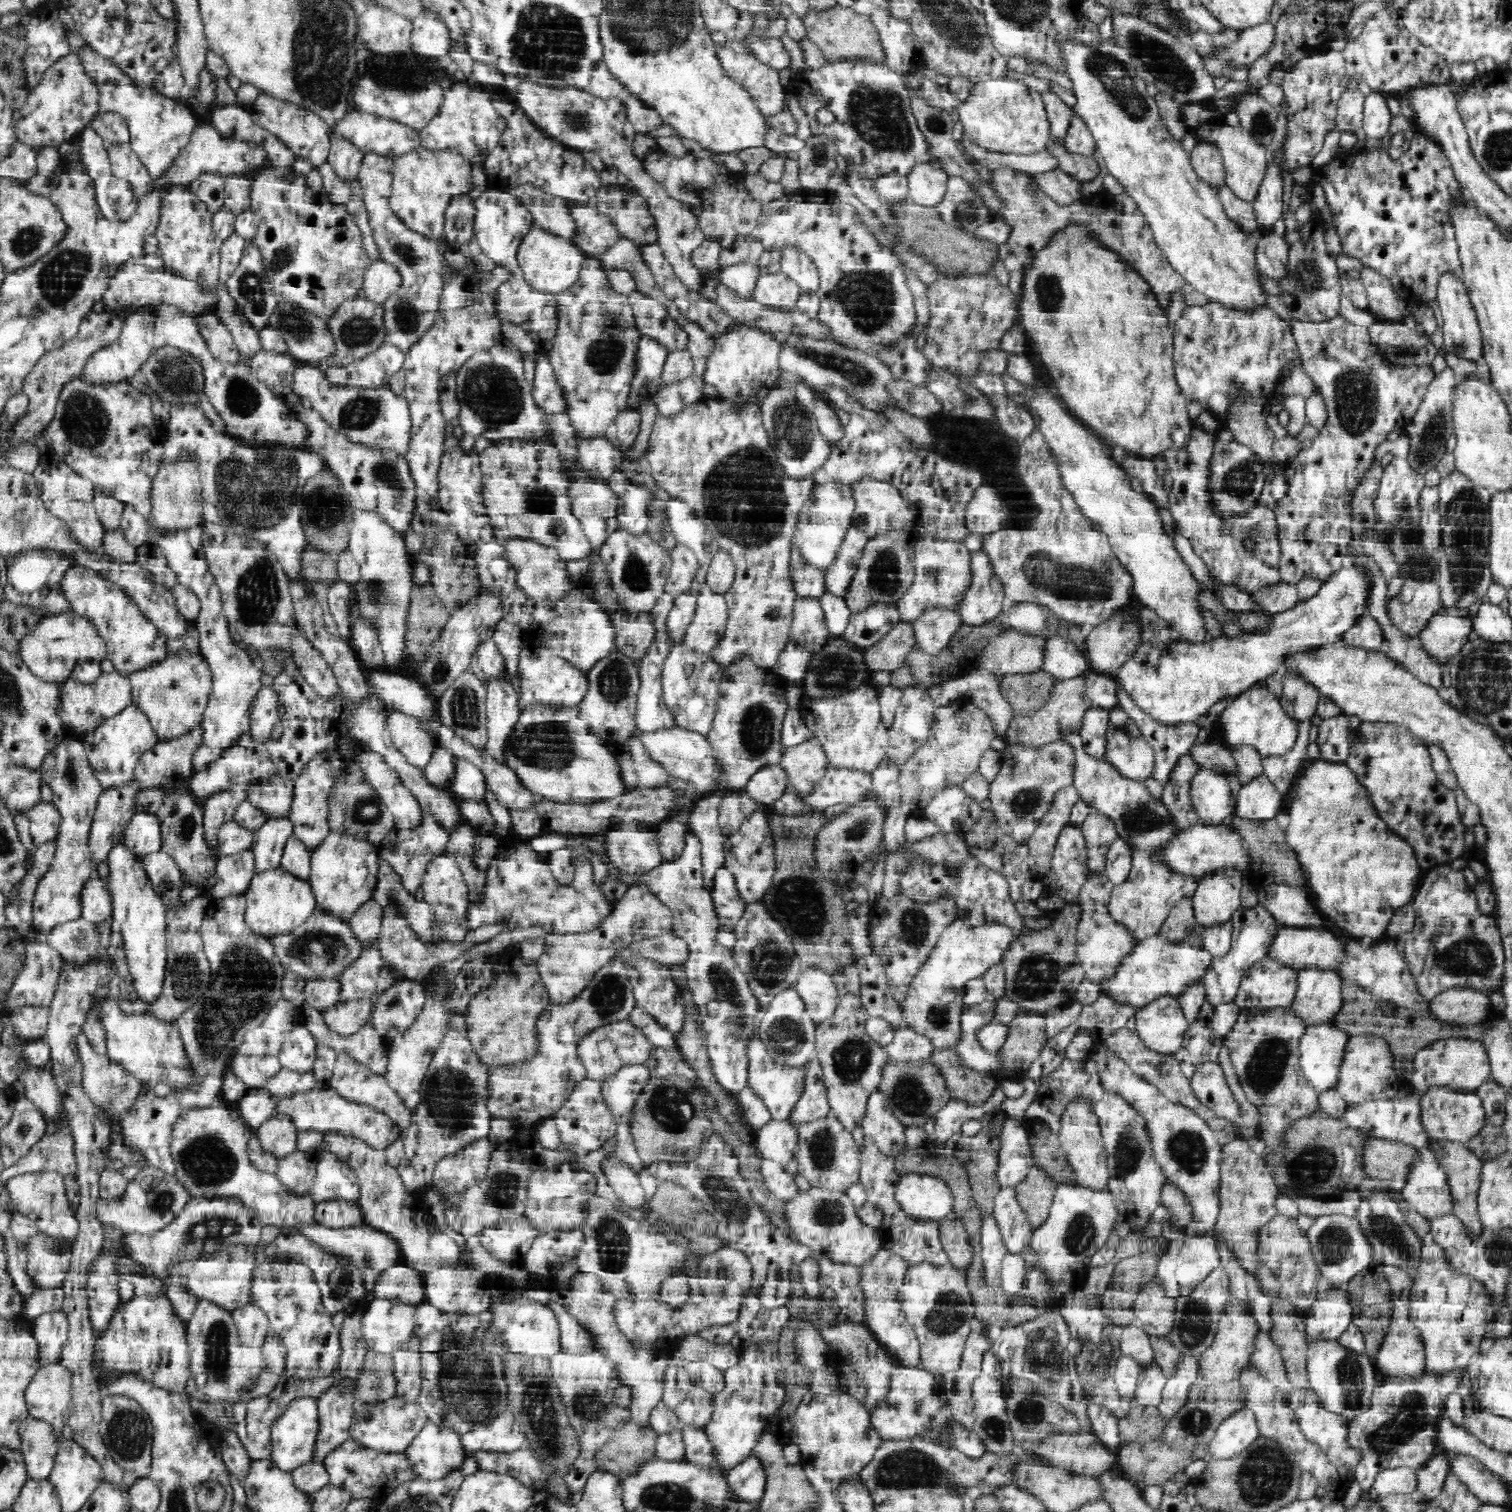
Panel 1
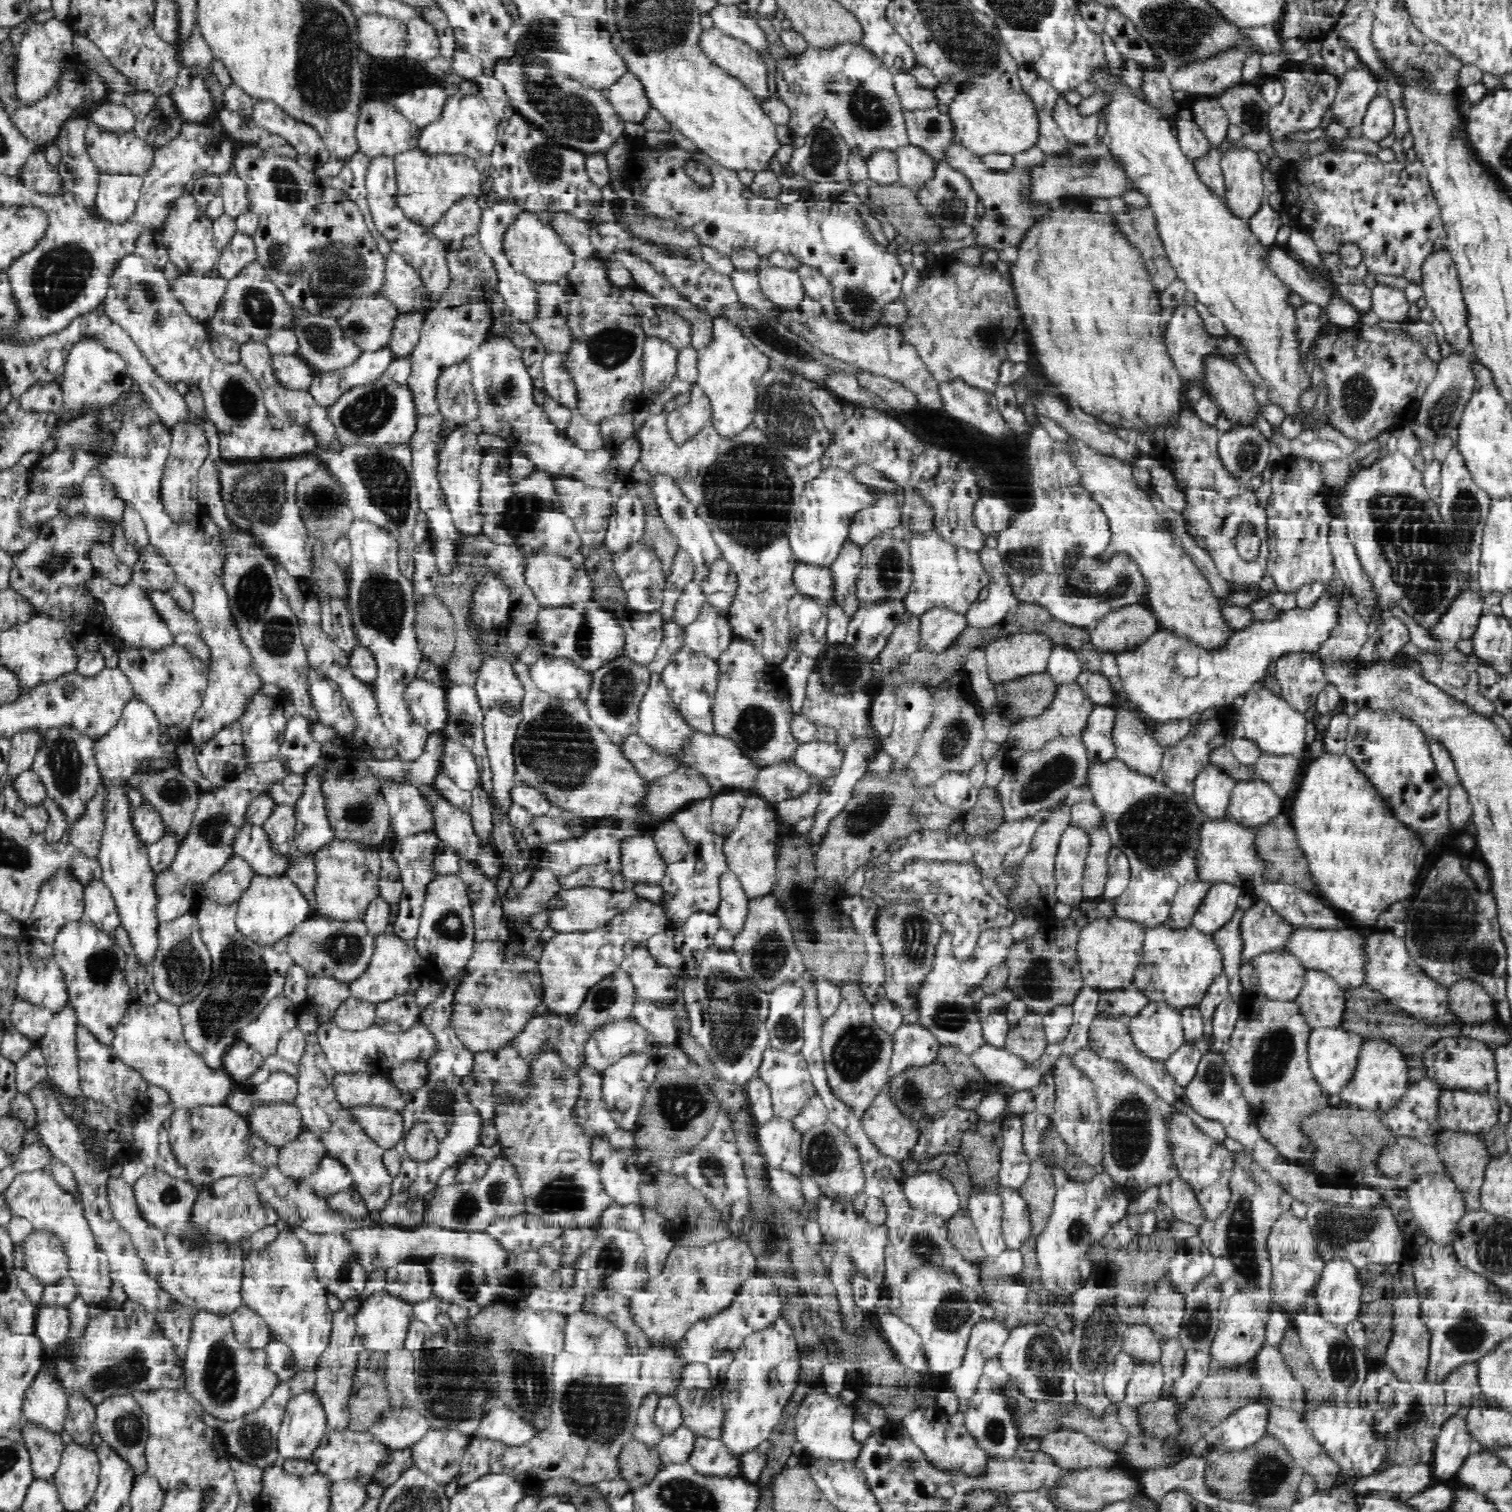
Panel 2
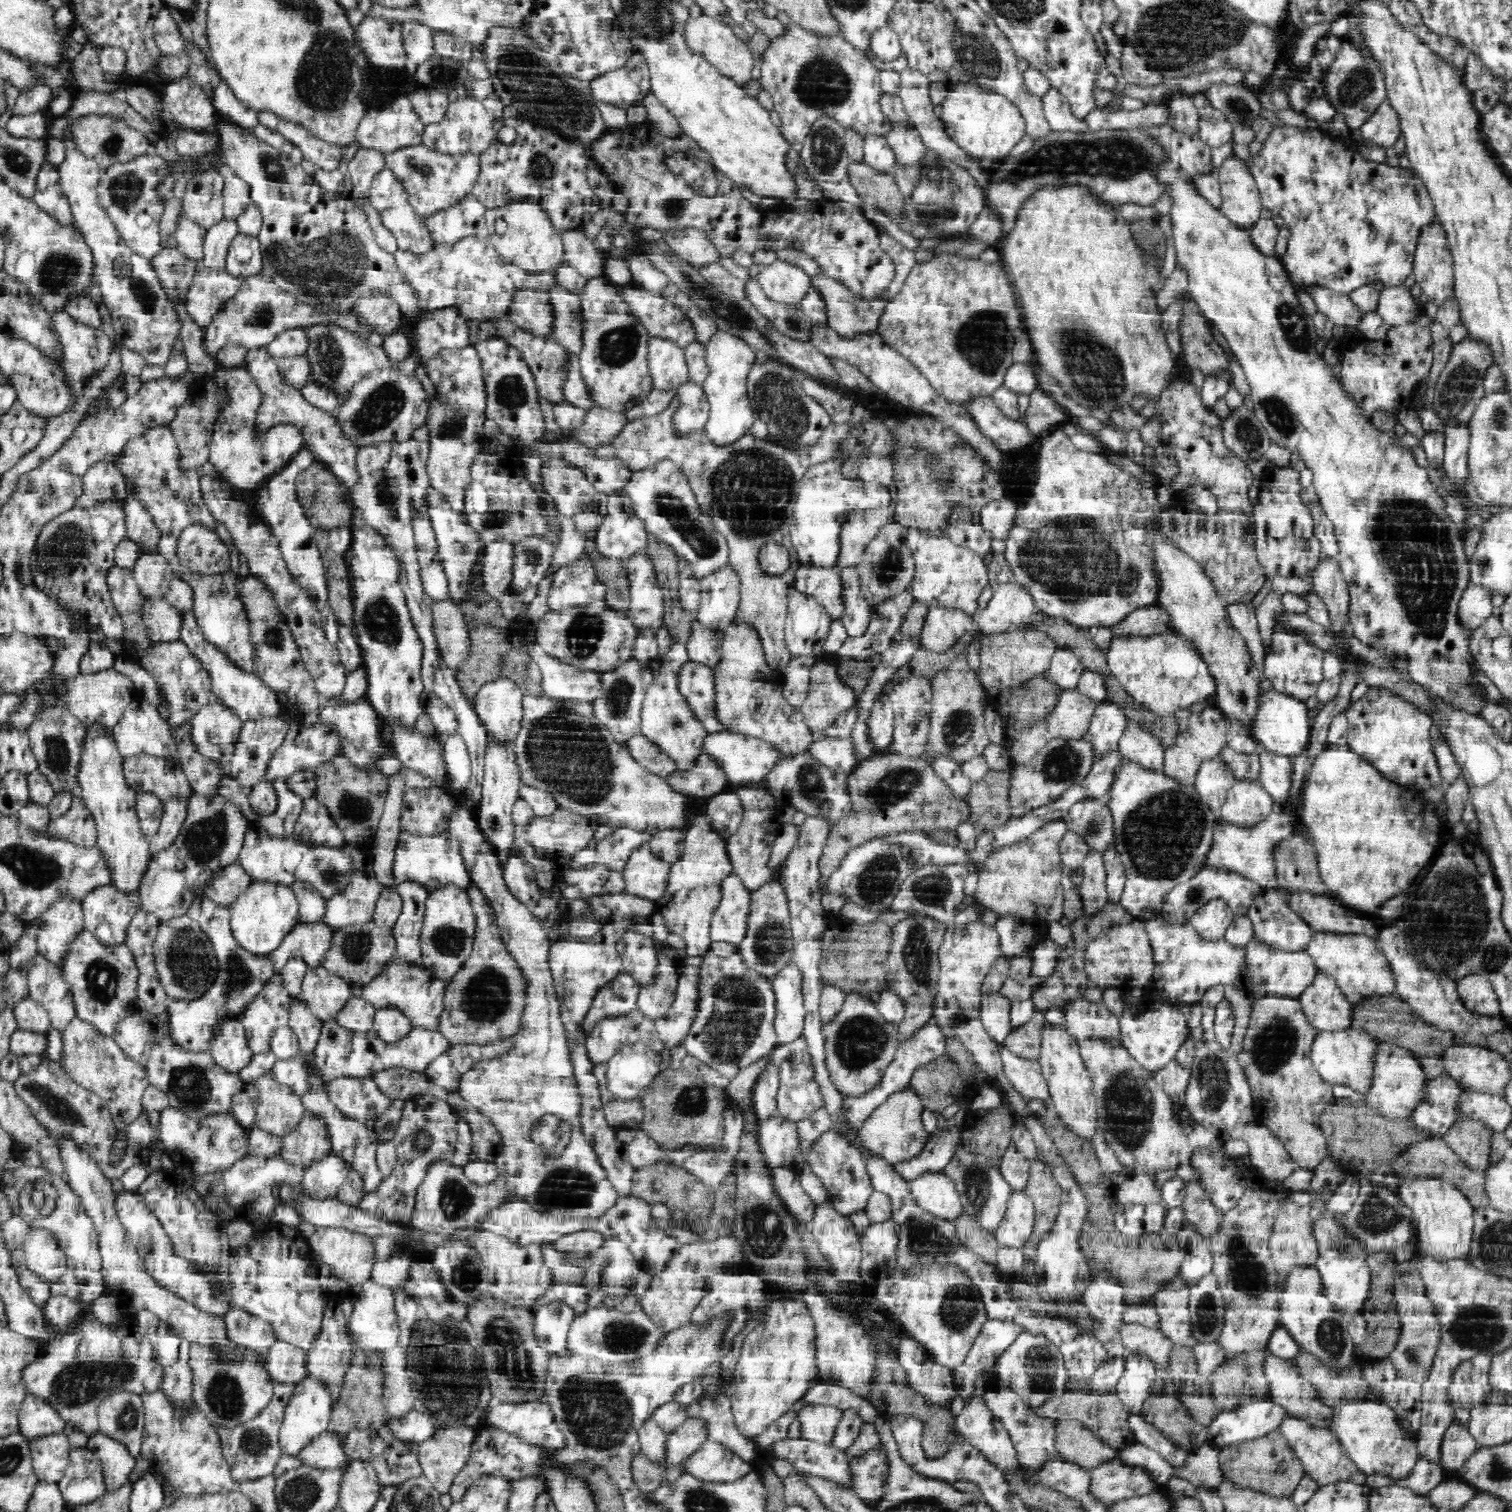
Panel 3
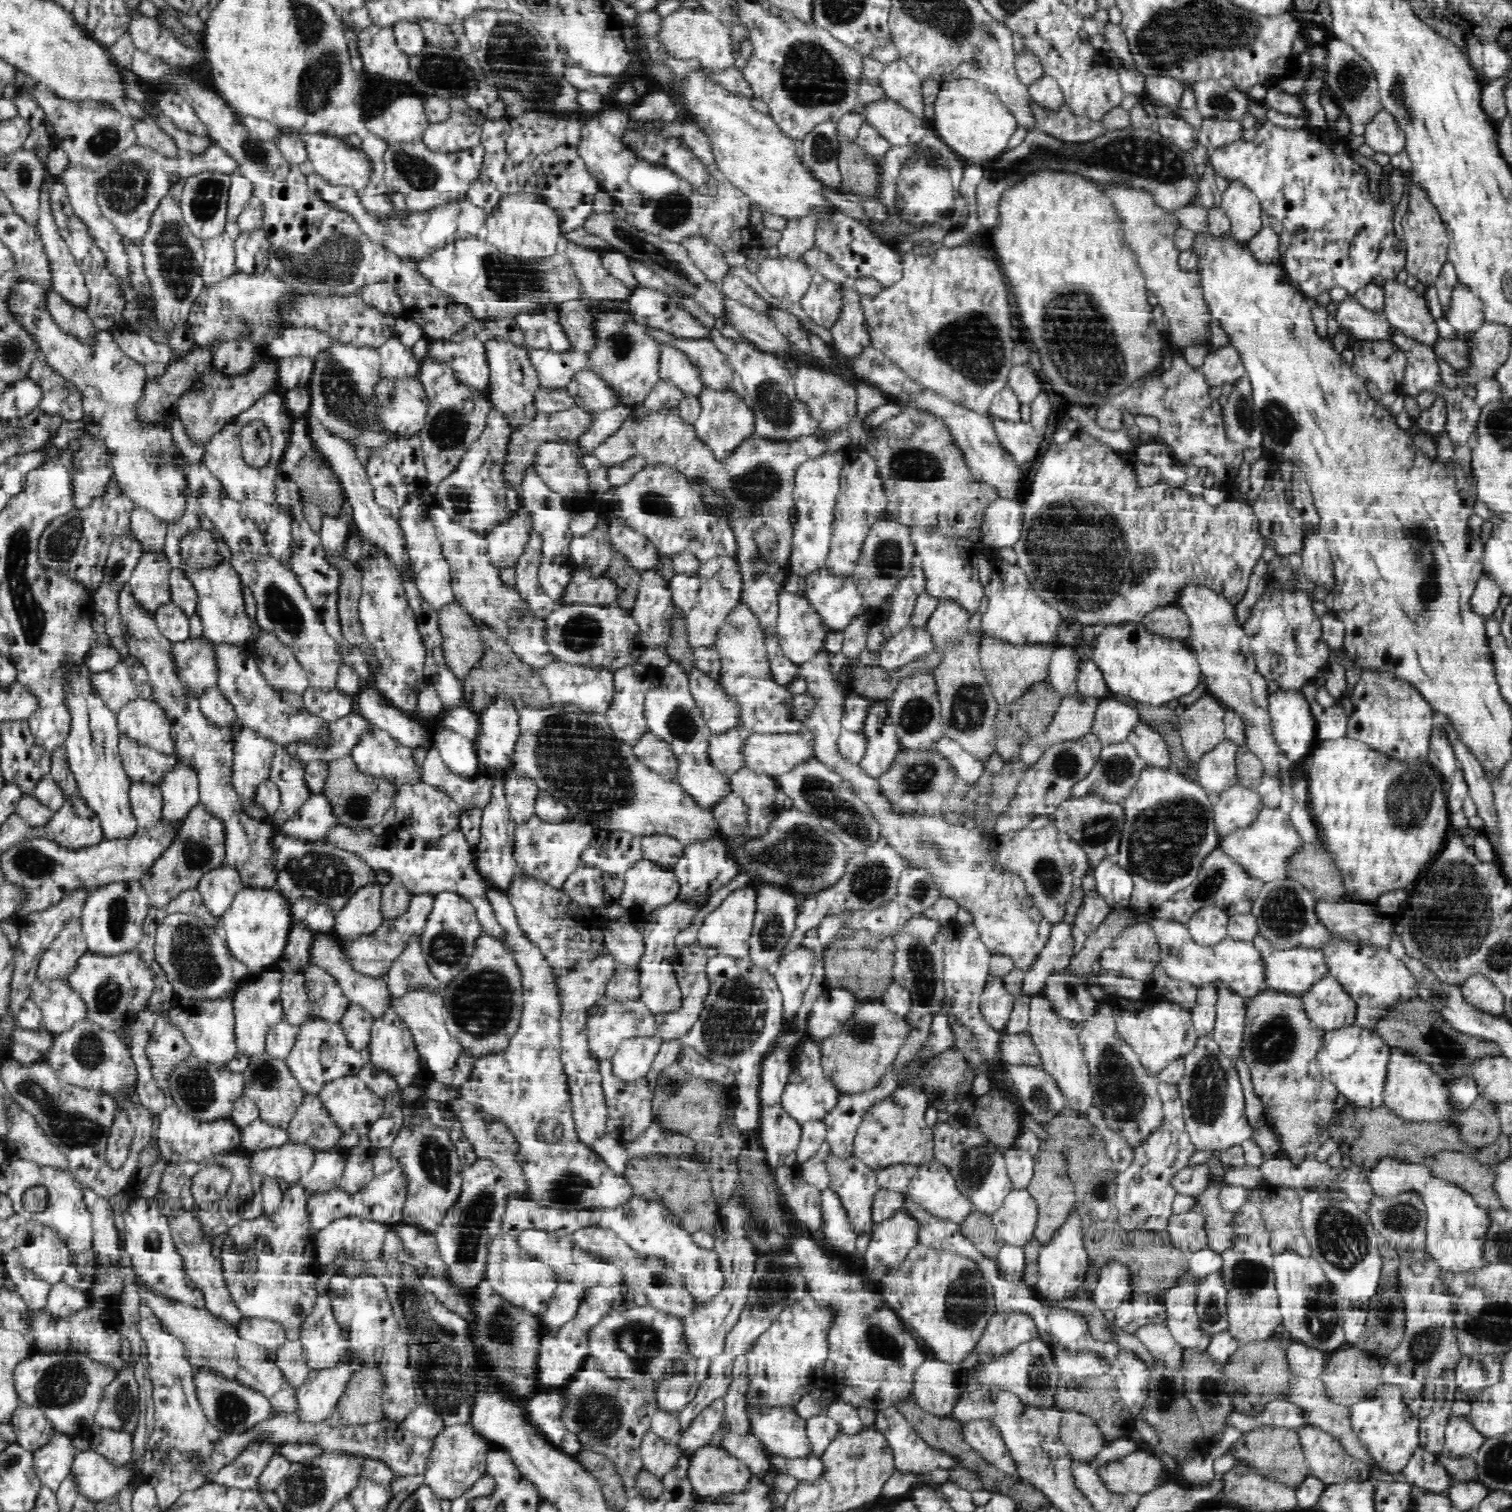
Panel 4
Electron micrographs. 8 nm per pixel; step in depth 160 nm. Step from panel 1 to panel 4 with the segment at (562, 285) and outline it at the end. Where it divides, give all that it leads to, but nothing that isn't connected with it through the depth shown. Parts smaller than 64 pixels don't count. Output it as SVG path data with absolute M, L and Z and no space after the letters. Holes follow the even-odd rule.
M532 193L506 194L496 209L487 213L484 225L487 227L487 241L503 254L526 263L538 263L554 257L560 230L560 221L553 208Z

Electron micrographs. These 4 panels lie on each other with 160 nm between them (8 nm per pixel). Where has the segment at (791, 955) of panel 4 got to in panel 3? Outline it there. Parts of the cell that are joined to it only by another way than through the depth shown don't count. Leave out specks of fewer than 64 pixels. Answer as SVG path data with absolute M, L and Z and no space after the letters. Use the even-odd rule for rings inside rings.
M788 964L771 983L776 996L773 1027L776 1045L796 1042L803 1036L805 1006L801 972L795 964Z

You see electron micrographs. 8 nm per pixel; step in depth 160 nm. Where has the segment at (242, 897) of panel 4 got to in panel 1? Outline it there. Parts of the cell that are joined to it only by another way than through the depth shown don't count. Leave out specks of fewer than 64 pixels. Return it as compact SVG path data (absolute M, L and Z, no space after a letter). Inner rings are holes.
M281 866L256 873L245 895L247 902L245 921L254 933L264 935L266 938L288 934L304 924L312 915L320 912L312 885L306 879L297 878Z

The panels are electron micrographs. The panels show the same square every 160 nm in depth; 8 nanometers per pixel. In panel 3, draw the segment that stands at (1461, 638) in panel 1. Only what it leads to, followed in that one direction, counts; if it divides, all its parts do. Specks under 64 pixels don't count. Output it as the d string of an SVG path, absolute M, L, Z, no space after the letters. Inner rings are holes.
M1471 580L1458 601L1457 621L1460 627L1466 630L1476 630L1492 616L1491 593L1483 586L1474 584Z

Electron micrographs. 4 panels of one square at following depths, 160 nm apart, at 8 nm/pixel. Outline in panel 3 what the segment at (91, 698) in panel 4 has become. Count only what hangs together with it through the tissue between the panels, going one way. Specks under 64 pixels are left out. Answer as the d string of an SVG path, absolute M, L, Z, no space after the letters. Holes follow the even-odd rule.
M100 727L87 729L85 752L82 756L80 773L77 775L80 783L80 797L86 802L90 813L96 820L97 847L108 866L110 885L118 889L120 893L125 894L126 897L135 897L135 900L138 900L144 876L150 867L150 860L153 856L148 851L150 848L148 836L142 832L138 814L135 810L137 793L126 783L123 774L123 762L124 760L120 757L118 749L112 741L111 732L104 732Z

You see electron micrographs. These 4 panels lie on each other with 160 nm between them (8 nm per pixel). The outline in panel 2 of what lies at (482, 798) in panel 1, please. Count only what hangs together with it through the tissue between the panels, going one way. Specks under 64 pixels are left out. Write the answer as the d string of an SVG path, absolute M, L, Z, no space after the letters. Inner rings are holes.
M446 738L441 767L458 789L472 793L477 788L479 771L475 760L470 749Z

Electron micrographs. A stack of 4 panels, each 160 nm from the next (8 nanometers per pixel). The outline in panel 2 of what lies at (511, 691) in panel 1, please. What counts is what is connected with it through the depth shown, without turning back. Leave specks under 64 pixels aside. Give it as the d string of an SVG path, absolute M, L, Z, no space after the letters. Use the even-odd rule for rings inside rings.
M490 705L483 711L483 730L489 764L494 776L495 798L499 810L509 812L510 788L516 774L514 742L520 720L512 720L500 705Z

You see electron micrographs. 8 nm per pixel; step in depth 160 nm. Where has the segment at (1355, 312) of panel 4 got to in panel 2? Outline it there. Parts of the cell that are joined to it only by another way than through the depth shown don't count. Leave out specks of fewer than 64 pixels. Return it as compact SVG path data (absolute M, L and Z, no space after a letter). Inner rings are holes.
M1274 245L1268 249L1268 269L1288 292L1298 294L1304 301L1314 301L1326 308L1330 293L1322 289L1320 283L1312 281L1308 273L1304 273L1301 264L1291 258L1286 247Z

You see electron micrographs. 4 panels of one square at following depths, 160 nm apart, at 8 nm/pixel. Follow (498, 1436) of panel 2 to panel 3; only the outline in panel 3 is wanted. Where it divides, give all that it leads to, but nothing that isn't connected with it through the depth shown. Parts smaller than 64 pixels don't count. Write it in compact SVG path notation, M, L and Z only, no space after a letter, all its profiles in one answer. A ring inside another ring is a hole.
M522 1402L491 1404L486 1414L486 1426L513 1434L526 1445L561 1447L563 1434L553 1421L548 1404Z

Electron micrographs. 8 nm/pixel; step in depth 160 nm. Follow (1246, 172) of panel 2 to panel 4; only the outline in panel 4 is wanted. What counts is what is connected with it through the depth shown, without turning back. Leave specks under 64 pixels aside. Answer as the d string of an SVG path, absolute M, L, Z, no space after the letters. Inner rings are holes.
M1228 180L1221 205L1231 222L1231 231L1241 243L1248 243L1261 229L1262 207L1256 193L1244 181Z

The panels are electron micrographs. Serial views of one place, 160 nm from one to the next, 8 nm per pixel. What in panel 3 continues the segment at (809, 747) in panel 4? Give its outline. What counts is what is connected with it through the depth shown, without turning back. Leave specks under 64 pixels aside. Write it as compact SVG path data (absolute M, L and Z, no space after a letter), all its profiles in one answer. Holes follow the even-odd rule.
M728 731L708 734L704 738L703 754L714 759L718 769L726 777L730 789L762 783L766 774L769 774L770 770L776 766L776 762L782 758L763 741Z

